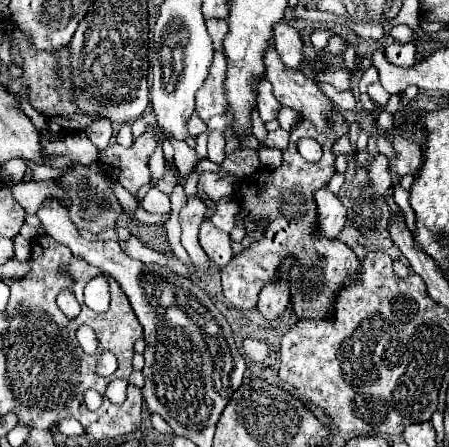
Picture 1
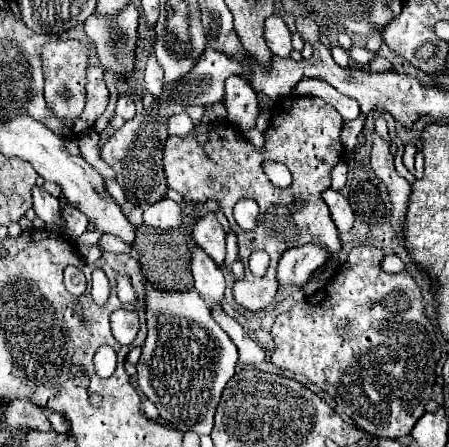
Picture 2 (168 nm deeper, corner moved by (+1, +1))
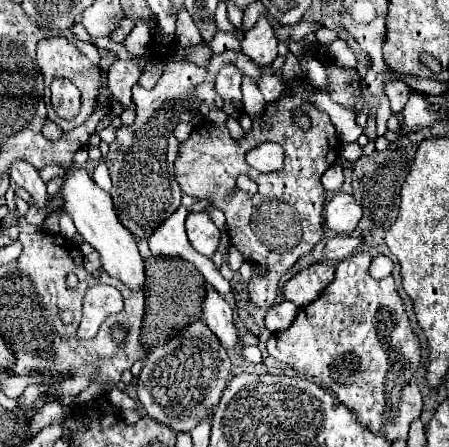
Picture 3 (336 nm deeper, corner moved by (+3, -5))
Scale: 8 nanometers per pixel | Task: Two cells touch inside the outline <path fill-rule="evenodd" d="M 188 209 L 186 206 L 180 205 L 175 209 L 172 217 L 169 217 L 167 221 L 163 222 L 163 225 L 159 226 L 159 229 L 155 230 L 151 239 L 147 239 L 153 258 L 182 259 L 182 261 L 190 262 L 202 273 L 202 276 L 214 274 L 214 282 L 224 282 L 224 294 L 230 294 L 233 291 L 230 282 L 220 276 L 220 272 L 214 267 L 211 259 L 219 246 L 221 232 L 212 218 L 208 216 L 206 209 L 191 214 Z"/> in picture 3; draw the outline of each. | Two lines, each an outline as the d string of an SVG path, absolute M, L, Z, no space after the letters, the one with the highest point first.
M180 205L175 209L172 217L169 217L163 222L163 225L159 226L159 229L155 230L151 239L147 239L153 258L182 259L182 261L190 262L202 273L202 276L214 274L214 282L224 282L224 294L230 294L233 291L230 282L220 276L212 259L200 255L190 244L185 228L188 209Z
M206 209L188 214L185 228L192 247L200 255L211 259L219 246L221 232L208 215Z

